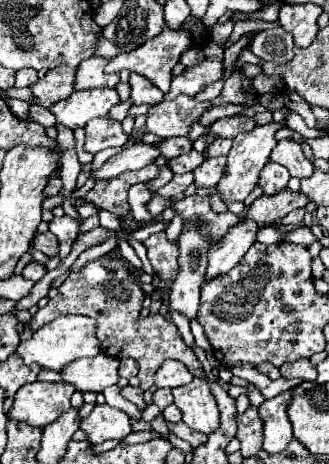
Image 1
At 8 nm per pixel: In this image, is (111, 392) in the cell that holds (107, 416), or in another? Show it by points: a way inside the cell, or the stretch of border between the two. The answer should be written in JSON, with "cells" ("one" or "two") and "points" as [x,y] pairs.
{"cells":"two","points":[[106,403],[111,407],[115,407],[115,409],[120,409],[121,411],[124,411],[131,418]]}

